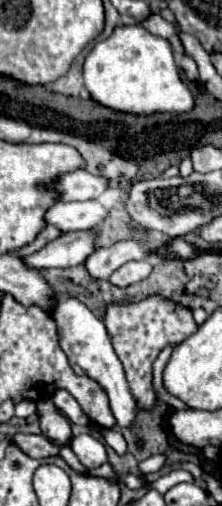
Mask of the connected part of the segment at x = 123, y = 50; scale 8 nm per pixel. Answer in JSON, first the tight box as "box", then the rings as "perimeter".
{"box":[84,24,194,114],"perimeter":[[[140,24],[114,28],[110,38],[96,42],[84,62],[84,86],[98,104],[120,112],[182,114],[194,106],[194,98],[174,62],[170,42],[150,34]]]}

